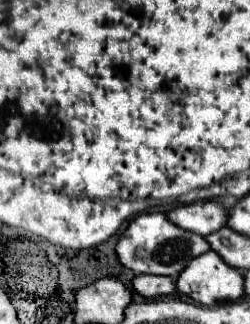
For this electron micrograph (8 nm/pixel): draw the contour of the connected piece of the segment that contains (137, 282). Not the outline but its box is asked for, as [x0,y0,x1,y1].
[133,274,175,298]

